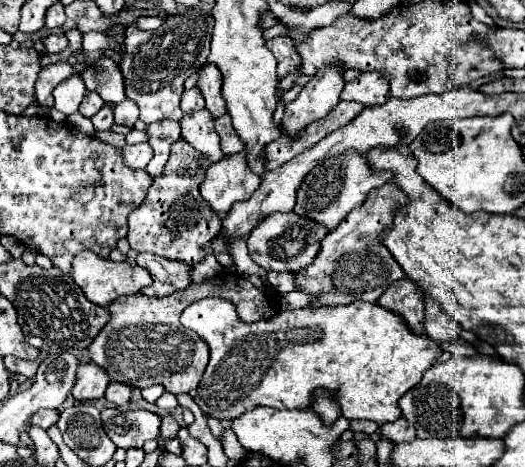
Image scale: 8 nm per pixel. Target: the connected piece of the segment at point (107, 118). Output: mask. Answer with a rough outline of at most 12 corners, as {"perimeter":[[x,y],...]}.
{"perimeter":[[105,105],[91,117],[97,131],[111,129],[113,109]]}

